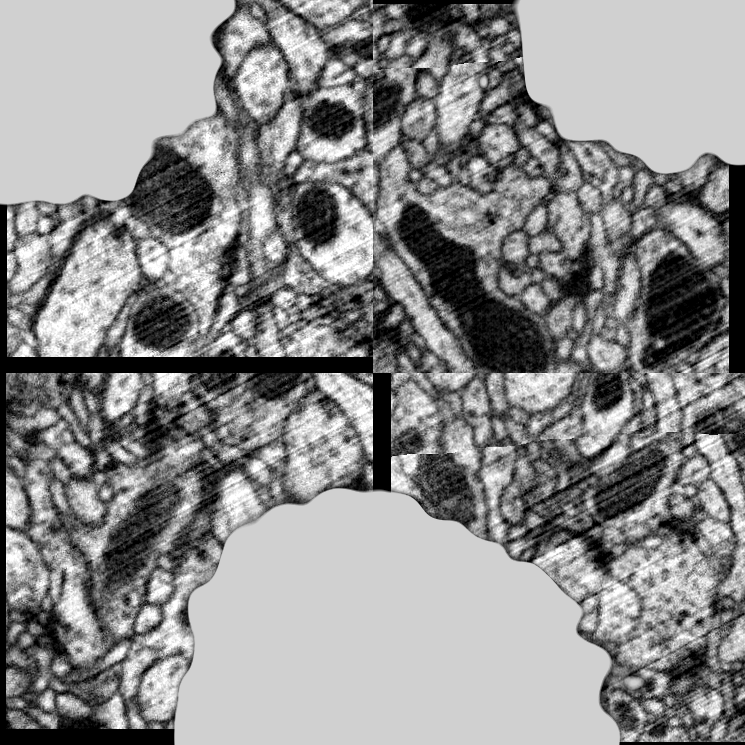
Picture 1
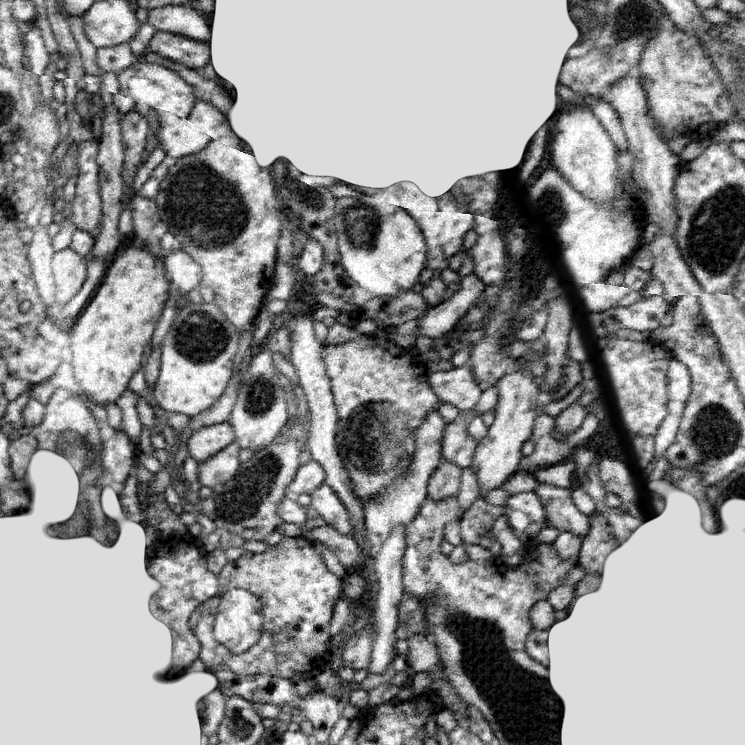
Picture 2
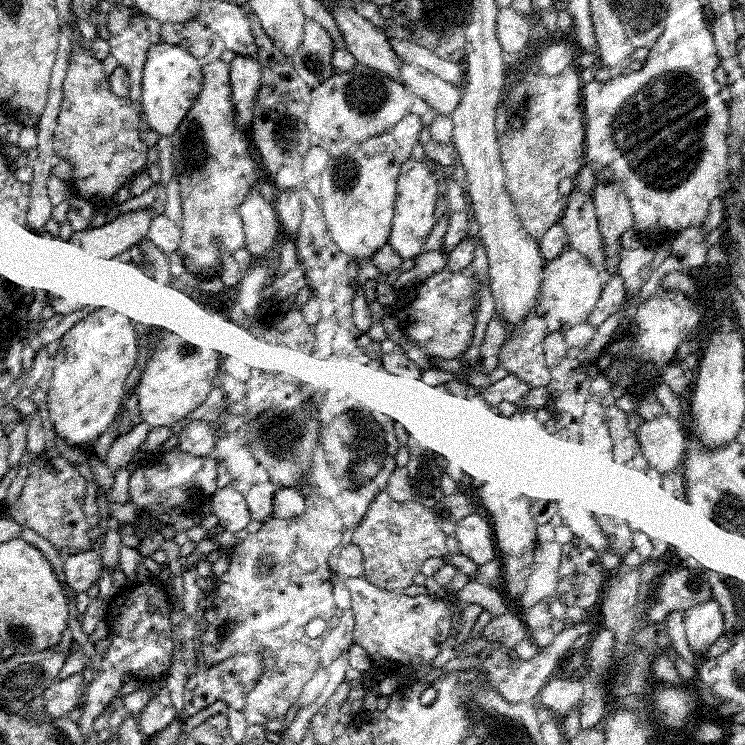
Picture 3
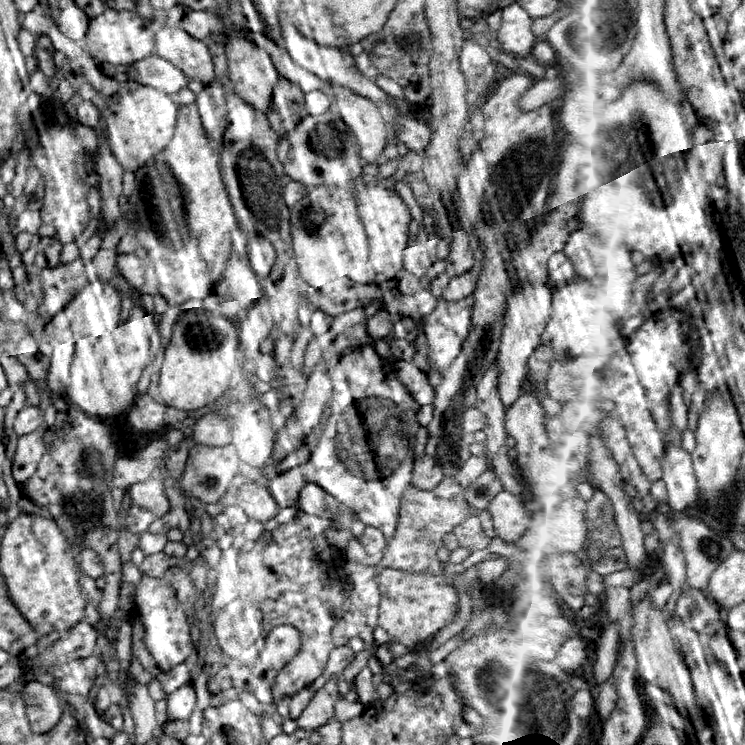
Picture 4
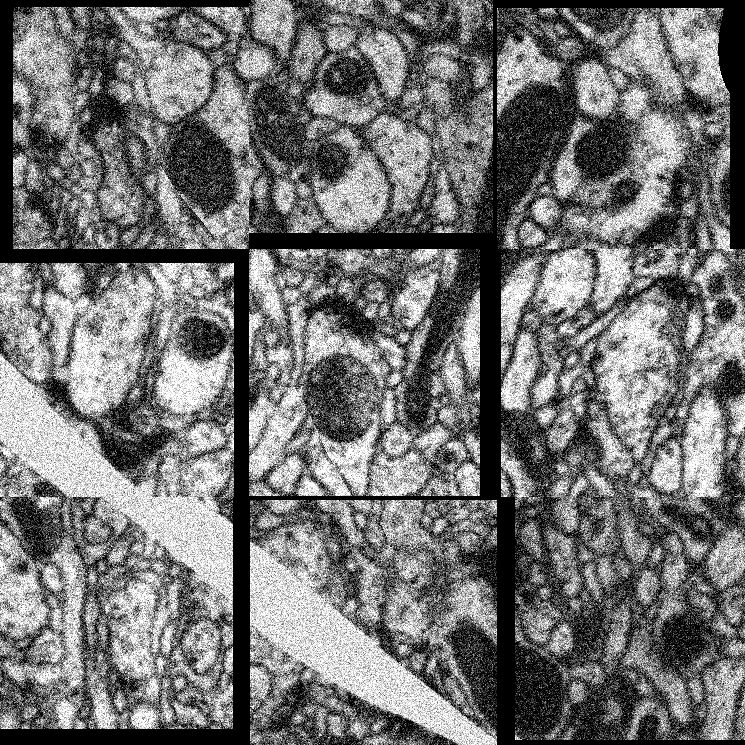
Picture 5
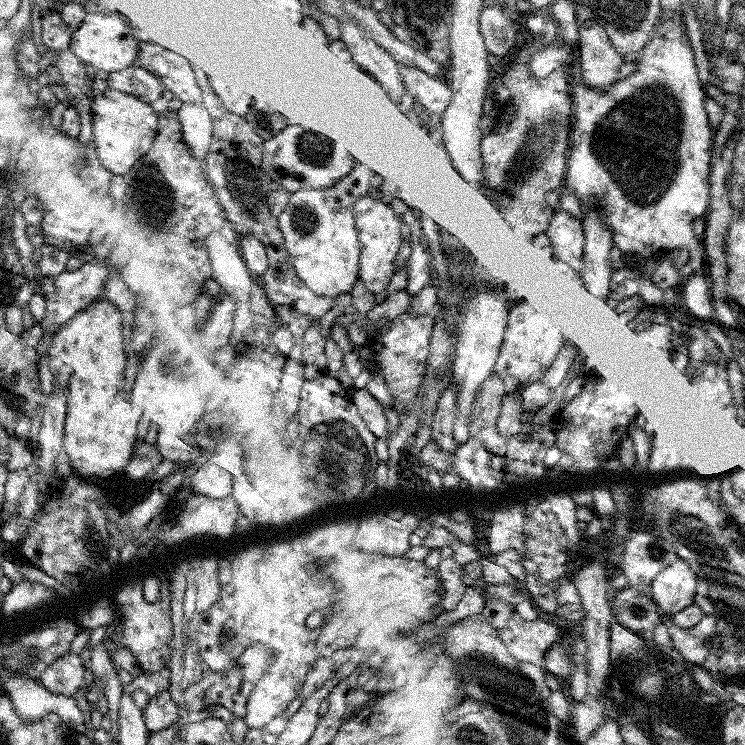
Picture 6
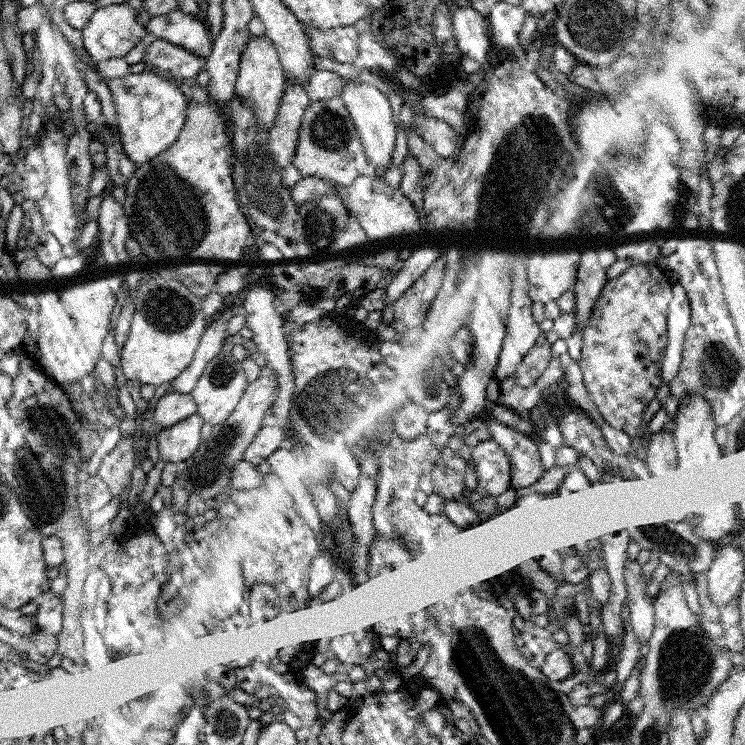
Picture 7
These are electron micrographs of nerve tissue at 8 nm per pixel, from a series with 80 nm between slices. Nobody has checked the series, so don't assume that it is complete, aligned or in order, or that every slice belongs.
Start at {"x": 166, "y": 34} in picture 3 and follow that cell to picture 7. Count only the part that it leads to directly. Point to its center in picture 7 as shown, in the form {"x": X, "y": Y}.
{"x": 179, "y": 62}

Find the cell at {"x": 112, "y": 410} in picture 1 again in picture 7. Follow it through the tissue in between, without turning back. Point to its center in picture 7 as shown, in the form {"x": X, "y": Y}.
{"x": 505, "y": 23}

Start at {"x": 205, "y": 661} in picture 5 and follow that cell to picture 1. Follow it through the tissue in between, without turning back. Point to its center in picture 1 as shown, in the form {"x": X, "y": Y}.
{"x": 566, "y": 569}

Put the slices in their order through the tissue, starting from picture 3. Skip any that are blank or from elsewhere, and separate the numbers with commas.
3, 6, 4, 5, 7, 2, 1

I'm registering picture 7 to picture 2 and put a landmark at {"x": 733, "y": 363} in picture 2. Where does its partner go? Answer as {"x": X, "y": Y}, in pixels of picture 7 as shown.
{"x": 732, "y": 292}

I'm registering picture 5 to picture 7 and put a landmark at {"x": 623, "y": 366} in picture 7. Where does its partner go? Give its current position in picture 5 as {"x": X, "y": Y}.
{"x": 635, "y": 382}

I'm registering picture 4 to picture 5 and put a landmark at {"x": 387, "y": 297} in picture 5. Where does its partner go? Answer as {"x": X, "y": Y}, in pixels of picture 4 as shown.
{"x": 418, "y": 335}

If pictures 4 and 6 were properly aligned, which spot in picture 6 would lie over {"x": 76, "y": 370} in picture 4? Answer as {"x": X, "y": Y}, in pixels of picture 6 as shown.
{"x": 67, "y": 422}

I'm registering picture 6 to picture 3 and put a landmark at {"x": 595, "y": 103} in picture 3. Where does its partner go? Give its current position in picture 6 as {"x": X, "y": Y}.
{"x": 581, "y": 110}

